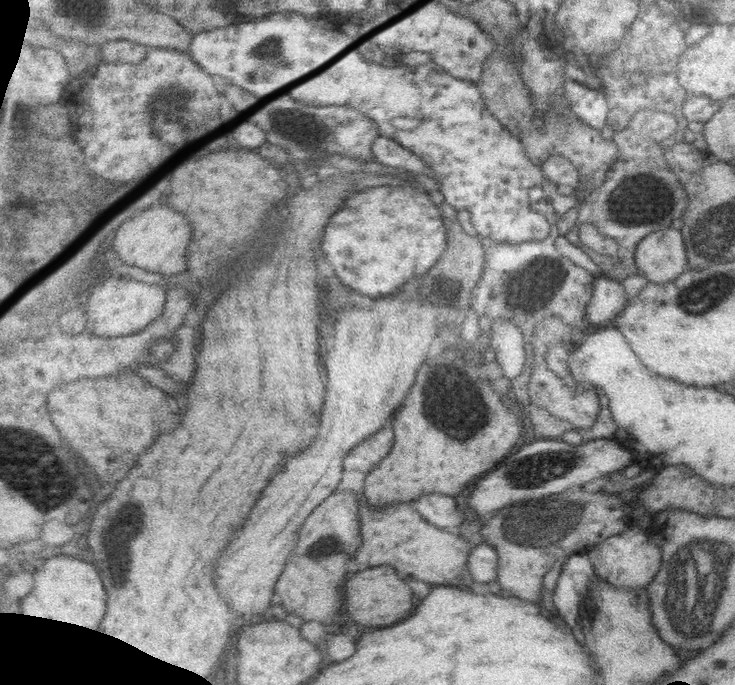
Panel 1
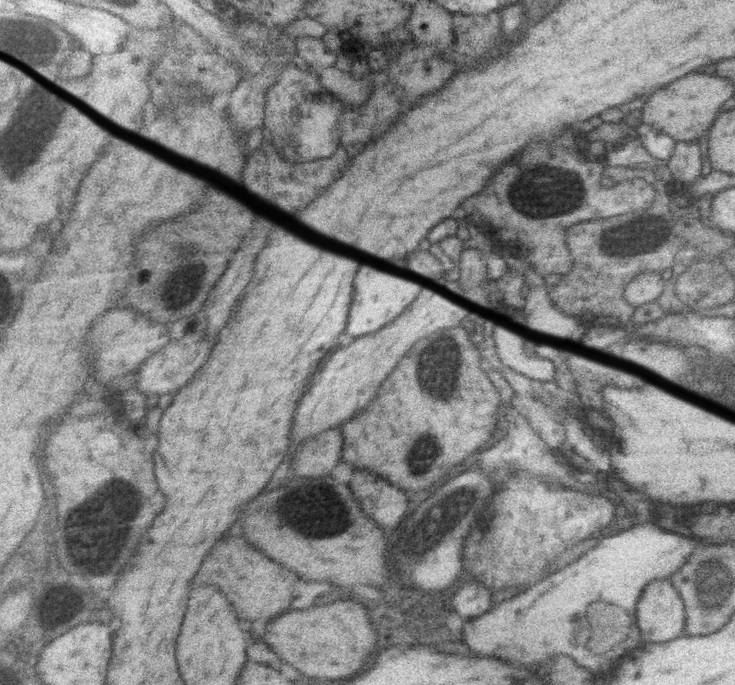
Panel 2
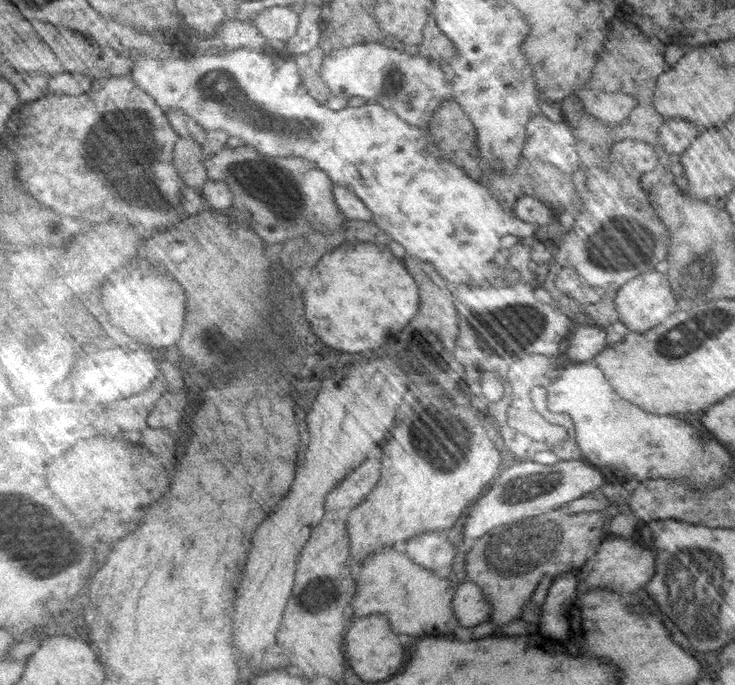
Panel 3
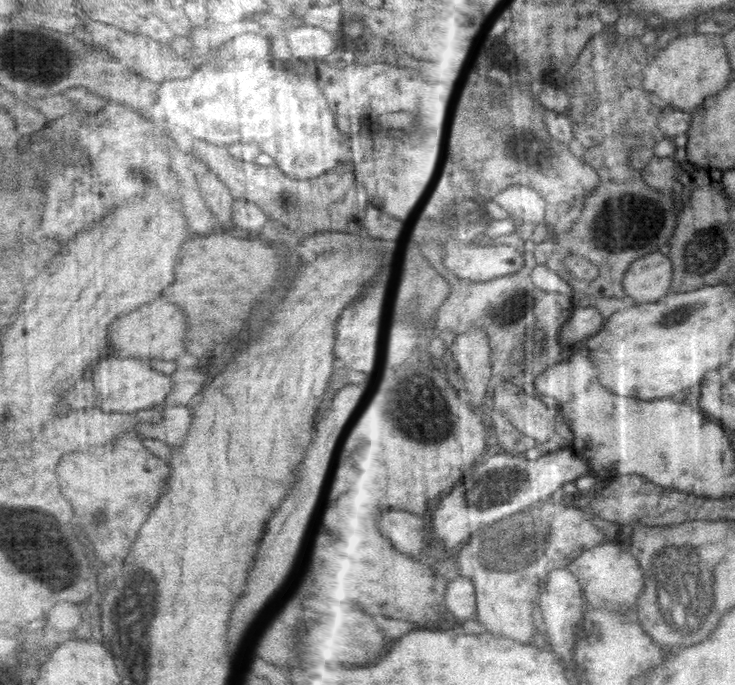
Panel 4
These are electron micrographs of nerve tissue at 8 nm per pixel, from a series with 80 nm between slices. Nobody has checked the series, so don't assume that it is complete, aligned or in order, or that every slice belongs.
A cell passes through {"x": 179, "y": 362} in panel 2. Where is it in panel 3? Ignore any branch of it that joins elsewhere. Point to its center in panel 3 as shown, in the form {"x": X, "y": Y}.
{"x": 104, "y": 377}

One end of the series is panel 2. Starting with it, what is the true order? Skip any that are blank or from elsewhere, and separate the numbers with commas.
2, 4, 1, 3

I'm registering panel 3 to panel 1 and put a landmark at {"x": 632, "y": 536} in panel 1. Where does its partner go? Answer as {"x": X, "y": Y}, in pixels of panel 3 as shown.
{"x": 618, "y": 551}

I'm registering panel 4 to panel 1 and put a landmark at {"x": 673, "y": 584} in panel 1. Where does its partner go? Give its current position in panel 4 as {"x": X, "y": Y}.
{"x": 660, "y": 585}

